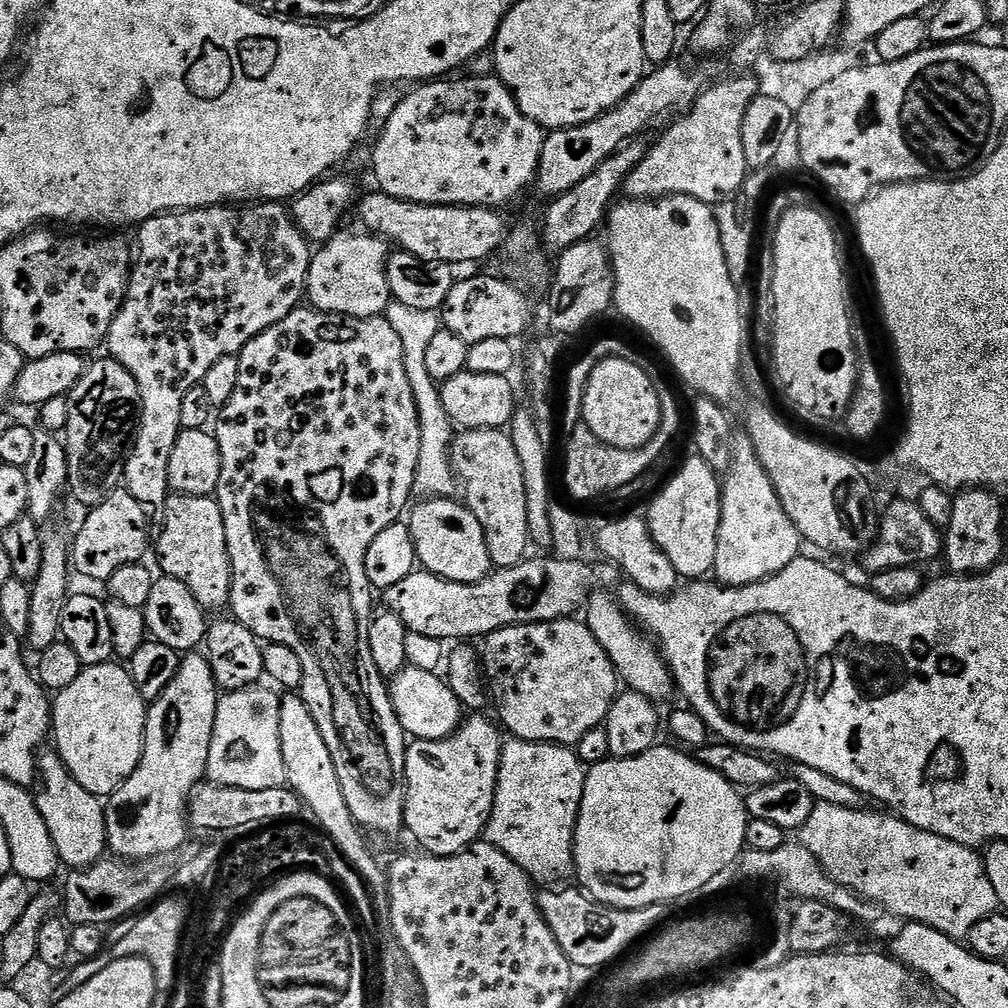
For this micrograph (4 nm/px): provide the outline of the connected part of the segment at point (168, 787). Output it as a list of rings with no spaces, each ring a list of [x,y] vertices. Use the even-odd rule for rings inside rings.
[[[200,652],[187,653],[181,659],[174,678],[160,692],[159,698],[149,705],[143,754],[134,774],[105,803],[108,846],[115,857],[126,862],[164,858],[185,844],[190,833],[188,801],[207,775],[219,697],[220,689],[207,657]]]

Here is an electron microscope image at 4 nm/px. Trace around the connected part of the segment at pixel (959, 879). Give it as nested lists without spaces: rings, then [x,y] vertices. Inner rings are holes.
[[[817,803],[812,817],[799,829],[799,843],[808,847],[825,872],[842,886],[848,887],[865,900],[881,904],[888,914],[901,916],[901,921],[929,924],[942,934],[964,938],[974,922],[982,922],[982,918],[997,911],[994,886],[990,886],[990,878],[986,878],[984,861],[979,851],[967,844],[950,842],[938,834],[916,828],[895,814],[868,811]]]

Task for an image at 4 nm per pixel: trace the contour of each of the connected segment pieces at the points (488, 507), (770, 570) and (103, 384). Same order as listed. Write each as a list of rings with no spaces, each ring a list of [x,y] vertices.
[[[469,428],[461,431],[452,442],[452,467],[459,483],[464,488],[463,503],[478,518],[486,534],[486,546],[492,559],[493,569],[513,568],[522,563],[529,555],[530,541],[527,530],[526,487],[523,482],[521,459],[514,450],[507,431],[498,428]]]
[[[747,435],[735,437],[732,463],[728,465],[726,475],[720,494],[720,529],[714,576],[721,585],[742,588],[747,584],[768,580],[790,566],[790,562],[801,555],[802,537],[794,522],[790,522]]]
[[[103,358],[87,365],[82,378],[74,386],[74,390],[67,397],[68,429],[62,433],[62,441],[68,456],[69,489],[76,491],[76,500],[85,504],[85,509],[91,510],[117,491],[124,484],[124,467],[128,461],[125,455],[130,441],[135,437],[140,427],[140,391],[138,382],[134,382],[132,375],[123,368],[117,360]]]

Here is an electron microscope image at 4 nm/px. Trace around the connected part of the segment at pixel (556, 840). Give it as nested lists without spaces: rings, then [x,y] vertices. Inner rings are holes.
[[[515,738],[504,740],[504,748],[500,752],[494,806],[486,829],[486,840],[498,850],[502,850],[502,854],[518,862],[518,866],[522,866],[522,870],[537,885],[560,886],[567,881],[564,880],[567,876],[573,875],[576,866],[574,834],[584,793],[585,775],[586,766],[571,747],[562,744],[539,744],[533,740]]]

